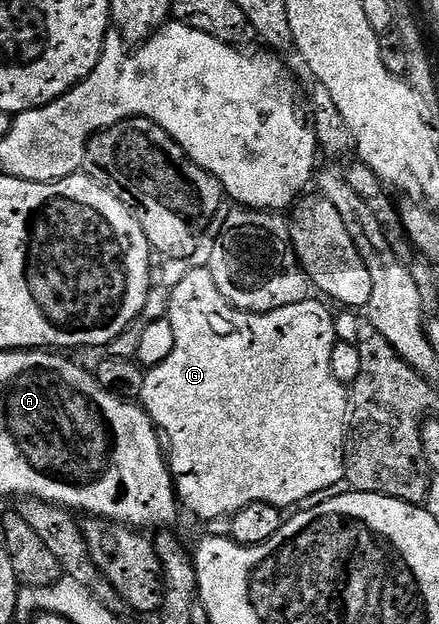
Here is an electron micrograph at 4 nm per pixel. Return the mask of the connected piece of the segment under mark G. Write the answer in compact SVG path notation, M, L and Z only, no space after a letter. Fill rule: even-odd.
M204 266L189 269L183 281L170 290L168 320L171 329L175 329L175 349L159 365L145 371L145 380L139 400L140 406L153 421L154 427L163 436L167 444L167 462L173 472L173 486L180 506L185 507L193 515L201 519L221 519L231 517L239 509L252 503L270 503L282 509L296 508L322 493L329 493L345 477L345 437L349 421L349 391L346 384L335 381L335 373L331 373L331 349L338 342L334 312L324 307L324 302L316 303L309 297L302 298L300 303L292 303L286 307L276 307L274 311L240 311L232 307L219 293L219 285L211 277Z

